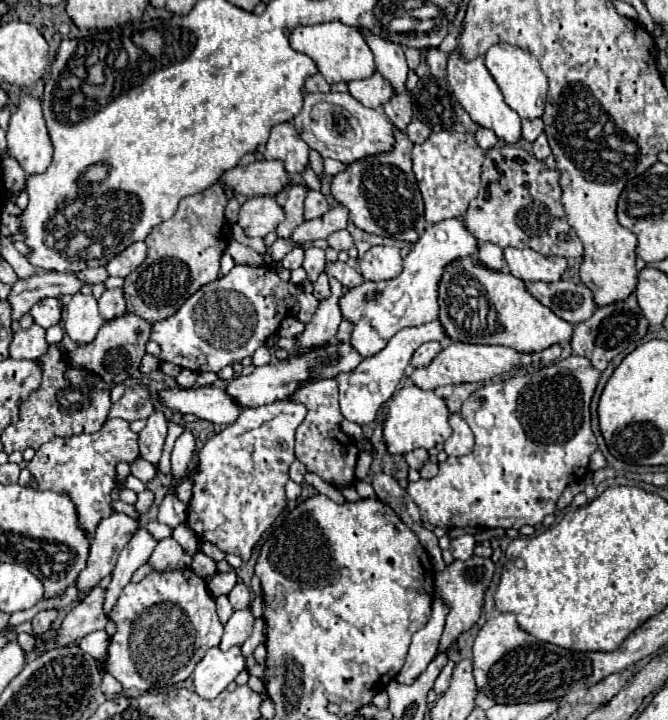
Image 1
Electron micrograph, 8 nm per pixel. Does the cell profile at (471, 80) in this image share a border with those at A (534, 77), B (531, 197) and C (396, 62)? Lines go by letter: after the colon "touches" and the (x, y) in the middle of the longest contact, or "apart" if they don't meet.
A: touches (500, 90)
B: touches (506, 143)
C: apart

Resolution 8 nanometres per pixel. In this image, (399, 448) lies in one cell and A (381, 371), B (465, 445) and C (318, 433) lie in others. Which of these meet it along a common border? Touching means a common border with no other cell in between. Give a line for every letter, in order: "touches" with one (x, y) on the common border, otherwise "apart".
A: touches (393, 394)
B: touches (450, 427)
C: apart

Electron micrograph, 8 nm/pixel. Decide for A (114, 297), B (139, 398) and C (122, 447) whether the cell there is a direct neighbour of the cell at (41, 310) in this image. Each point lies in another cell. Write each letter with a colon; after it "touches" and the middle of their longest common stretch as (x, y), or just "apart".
A: apart
B: apart
C: apart

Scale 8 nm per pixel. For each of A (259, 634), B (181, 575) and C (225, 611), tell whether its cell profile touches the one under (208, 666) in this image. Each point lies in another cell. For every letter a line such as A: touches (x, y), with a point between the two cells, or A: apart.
A: touches (241, 652)
B: touches (203, 656)
C: apart

